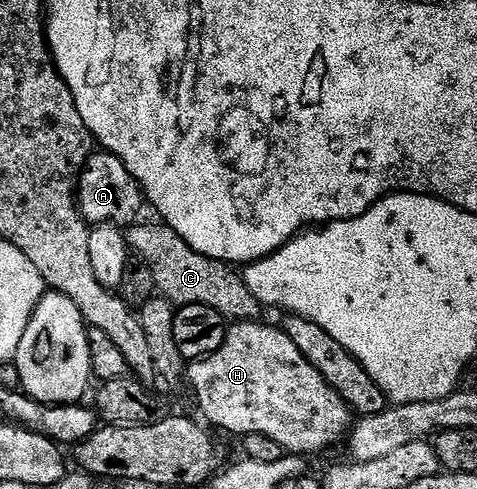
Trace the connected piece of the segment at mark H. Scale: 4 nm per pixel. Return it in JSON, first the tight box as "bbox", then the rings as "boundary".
{"bbox":[185,320,353,456],"boundary":[[[263,320],[234,323],[227,331],[225,344],[221,344],[221,348],[209,357],[192,361],[185,378],[189,386],[191,382],[191,390],[195,393],[195,402],[199,405],[200,412],[208,418],[206,421],[216,431],[228,430],[237,436],[267,436],[291,456],[319,454],[322,450],[337,445],[342,438],[344,441],[353,425],[351,407],[345,404],[345,400],[341,400],[325,376],[321,376],[321,372],[317,372],[317,368],[305,360],[301,348],[289,340],[282,328],[278,325],[266,326]]]}

